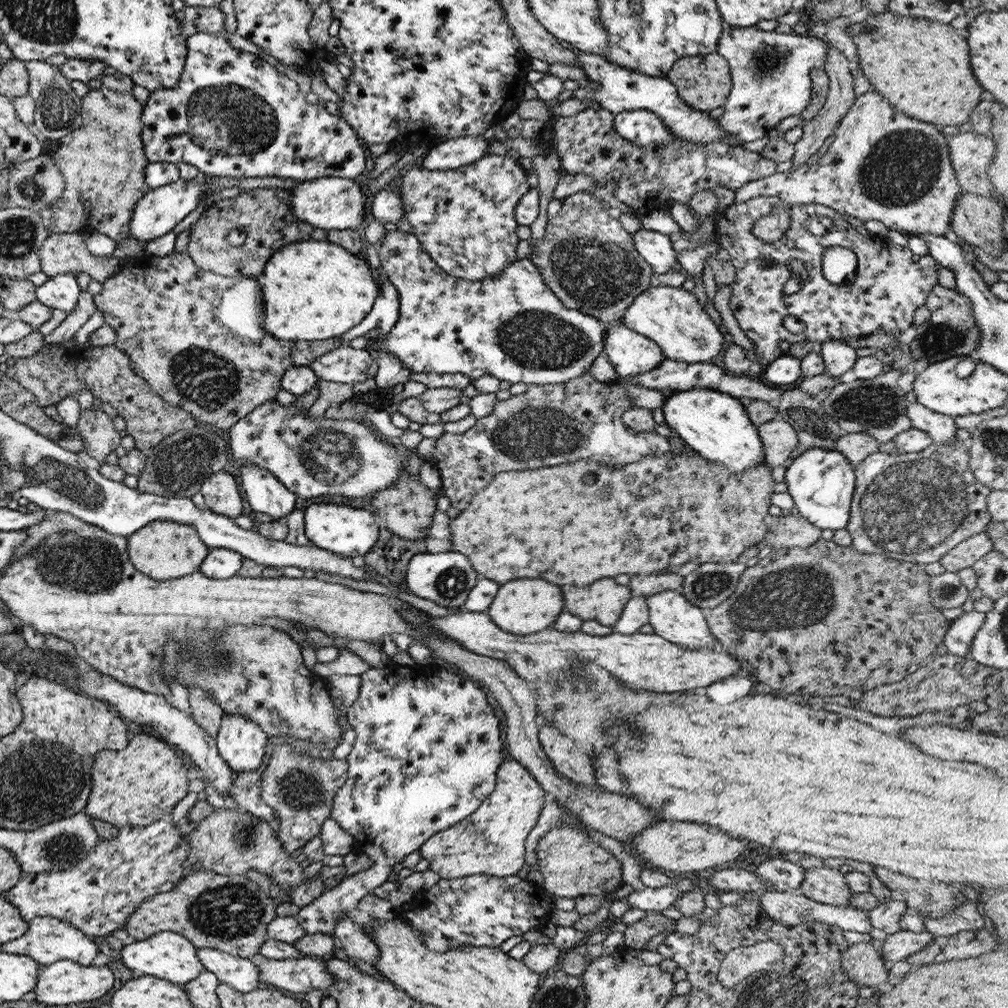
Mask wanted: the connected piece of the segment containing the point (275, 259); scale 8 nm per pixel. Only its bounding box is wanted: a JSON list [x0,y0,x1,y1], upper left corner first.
[256,241,379,341]

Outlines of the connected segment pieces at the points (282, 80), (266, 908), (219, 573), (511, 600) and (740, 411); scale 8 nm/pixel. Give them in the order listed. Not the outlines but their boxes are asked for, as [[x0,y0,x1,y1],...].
[[141,31,366,181],[124,870,276,958],[198,548,242,578],[485,578,563,635],[660,389,764,475]]

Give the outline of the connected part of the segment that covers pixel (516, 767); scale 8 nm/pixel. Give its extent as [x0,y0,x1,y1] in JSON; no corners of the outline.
[418,757,544,879]

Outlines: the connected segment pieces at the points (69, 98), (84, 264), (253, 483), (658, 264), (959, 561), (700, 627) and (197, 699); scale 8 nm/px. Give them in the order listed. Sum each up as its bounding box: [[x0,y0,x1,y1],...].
[[24,60,81,143],[38,233,124,283],[238,463,296,522],[632,229,676,275],[939,531,992,573],[646,590,716,650],[186,687,223,739]]

